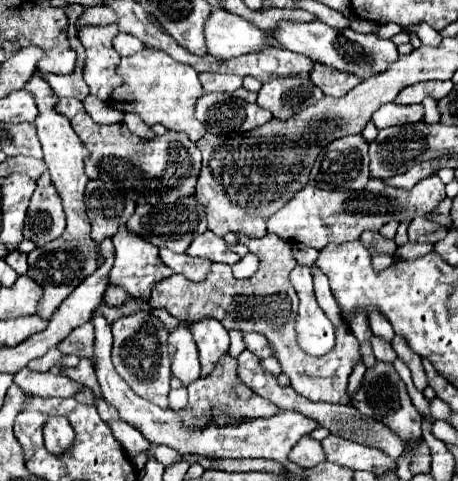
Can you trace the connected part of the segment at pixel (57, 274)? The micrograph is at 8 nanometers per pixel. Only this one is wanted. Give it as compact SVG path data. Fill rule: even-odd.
M36 73L26 83L26 91L30 91L34 95L38 111L40 111L34 121L38 127L38 139L42 143L44 161L52 175L52 185L56 187L60 199L64 203L64 213L66 213L66 221L68 221L62 237L48 243L46 247L38 247L32 253L28 253L30 269L26 275L30 279L34 279L36 283L40 283L40 287L44 291L44 295L38 303L36 315L50 321L54 311L58 309L58 305L74 291L74 287L78 283L82 283L86 279L86 275L92 275L96 271L96 267L100 265L100 253L98 253L98 245L90 237L90 221L88 221L86 207L84 207L84 189L90 181L84 173L84 159L88 157L88 149L82 145L82 141L74 133L70 121L64 115L58 115L54 111L54 105L58 103L58 99L54 97L52 89L48 87L48 83L42 79L40 73Z

